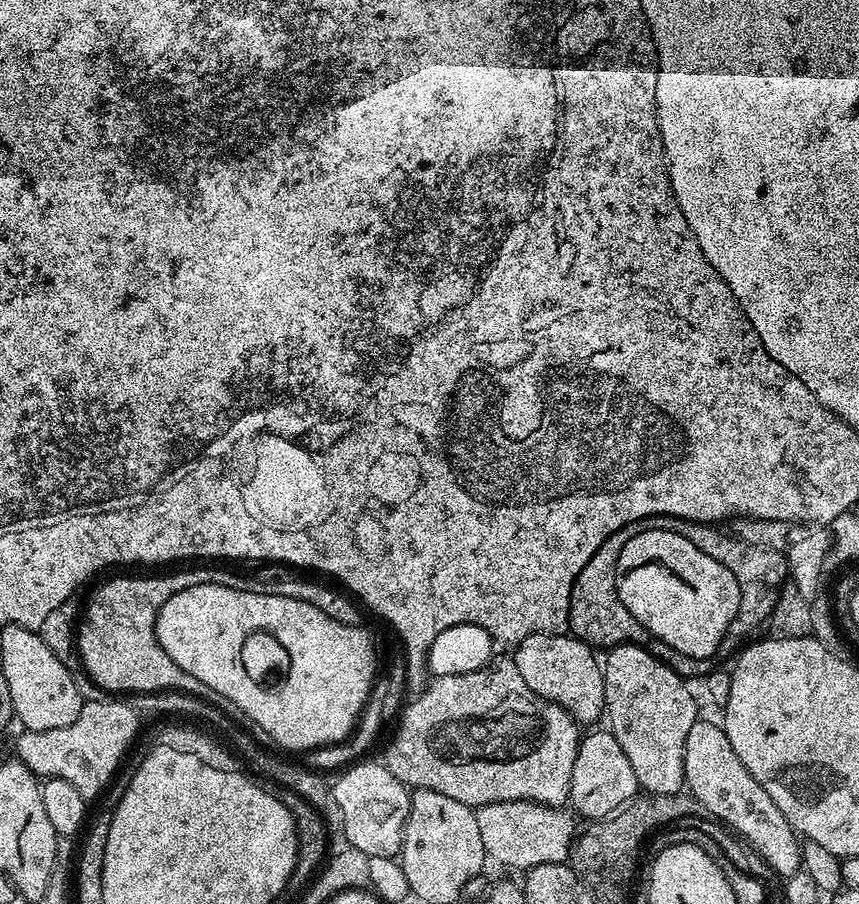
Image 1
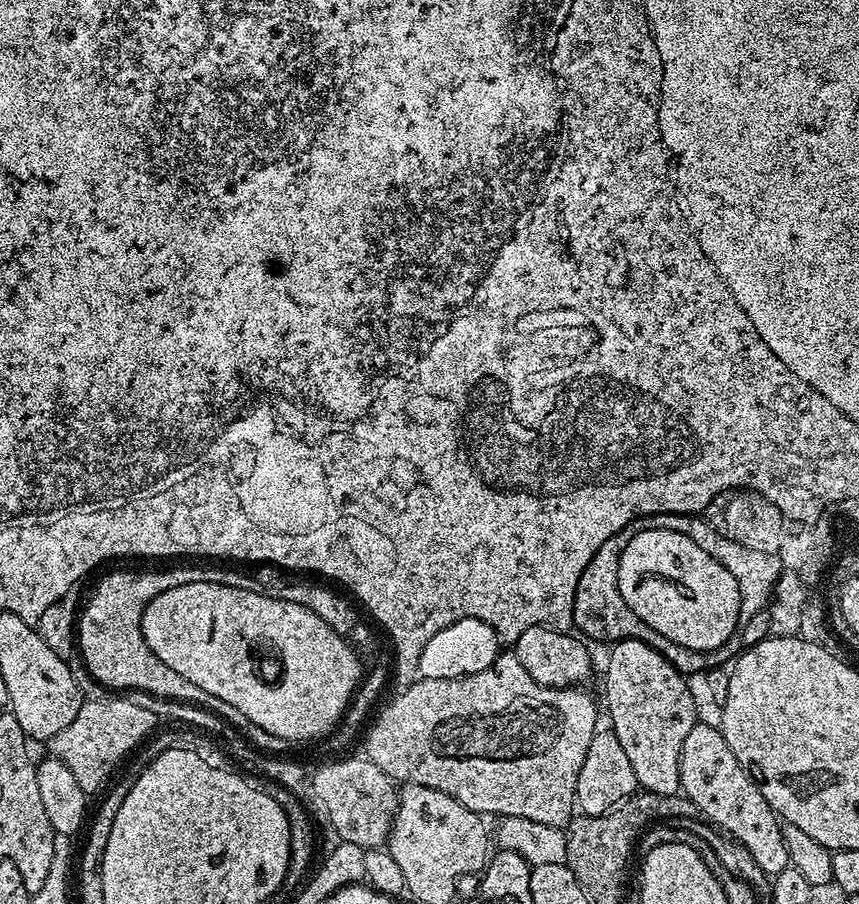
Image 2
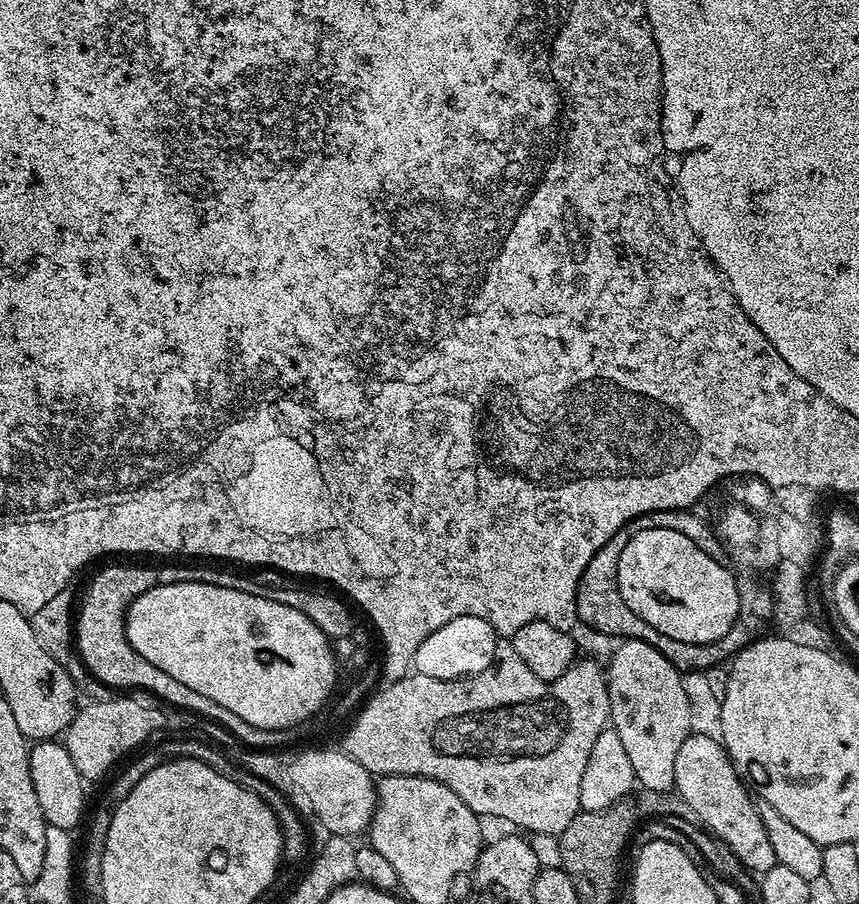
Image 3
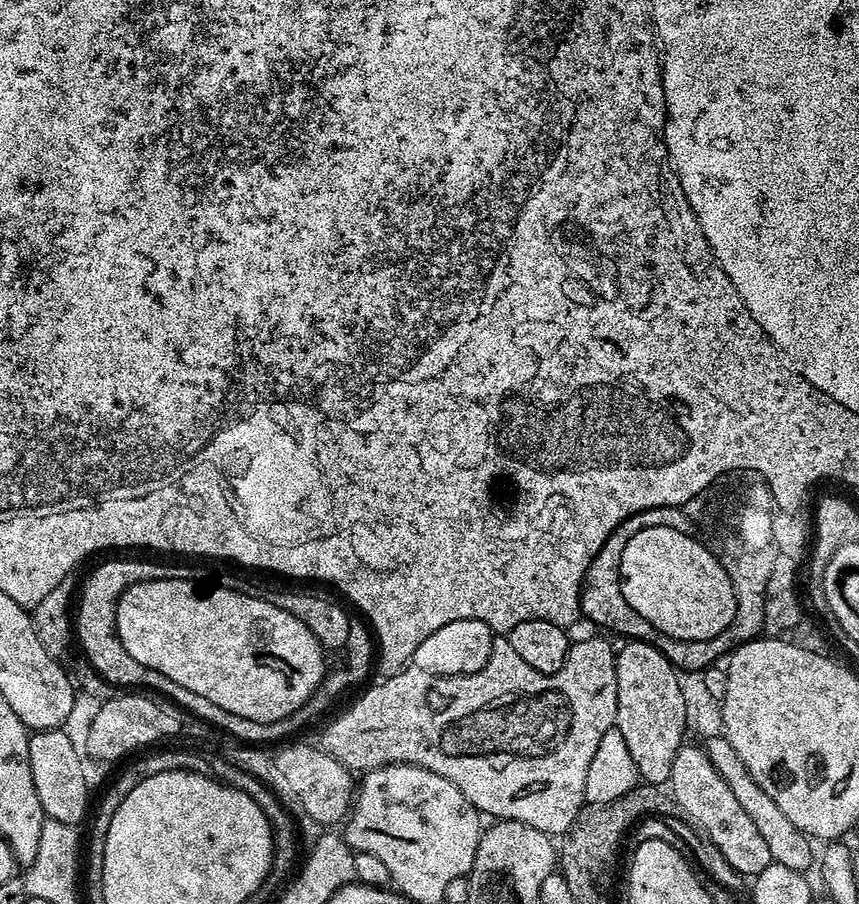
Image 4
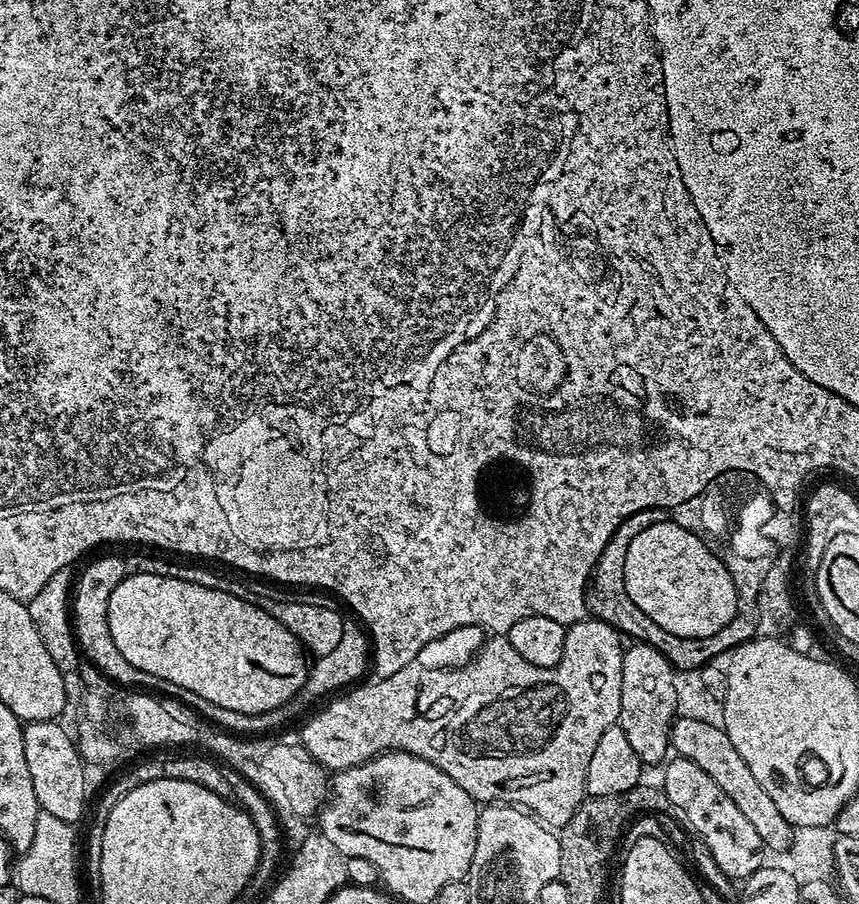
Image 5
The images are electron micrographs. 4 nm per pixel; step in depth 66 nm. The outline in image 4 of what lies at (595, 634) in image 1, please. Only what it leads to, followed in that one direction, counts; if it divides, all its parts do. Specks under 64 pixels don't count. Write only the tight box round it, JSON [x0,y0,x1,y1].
[580,557,698,671]

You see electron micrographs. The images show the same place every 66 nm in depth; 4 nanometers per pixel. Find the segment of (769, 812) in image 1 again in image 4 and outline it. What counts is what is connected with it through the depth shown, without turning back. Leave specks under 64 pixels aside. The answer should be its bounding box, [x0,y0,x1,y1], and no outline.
[670,742,772,878]

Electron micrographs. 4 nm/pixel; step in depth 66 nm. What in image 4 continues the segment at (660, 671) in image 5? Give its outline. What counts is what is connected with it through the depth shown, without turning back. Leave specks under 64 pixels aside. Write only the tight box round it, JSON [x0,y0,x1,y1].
[615,640,688,784]

